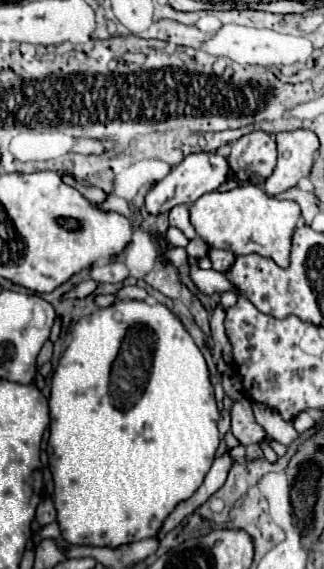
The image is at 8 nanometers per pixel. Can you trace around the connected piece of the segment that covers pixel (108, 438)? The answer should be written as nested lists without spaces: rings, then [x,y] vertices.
[[[116,300],[114,304],[106,308],[98,308],[90,312],[88,316],[80,318],[72,326],[66,348],[54,368],[48,404],[50,404],[50,438],[48,438],[46,452],[50,460],[50,472],[54,478],[54,506],[58,512],[58,524],[62,530],[62,538],[74,546],[116,548],[120,544],[152,538],[158,532],[164,518],[174,510],[174,506],[182,500],[188,500],[196,492],[196,488],[204,480],[204,474],[210,470],[214,462],[216,448],[220,442],[220,434],[216,426],[218,406],[214,398],[214,388],[210,384],[206,360],[200,348],[194,344],[188,330],[182,326],[180,318],[160,302],[150,304],[146,300]]]

